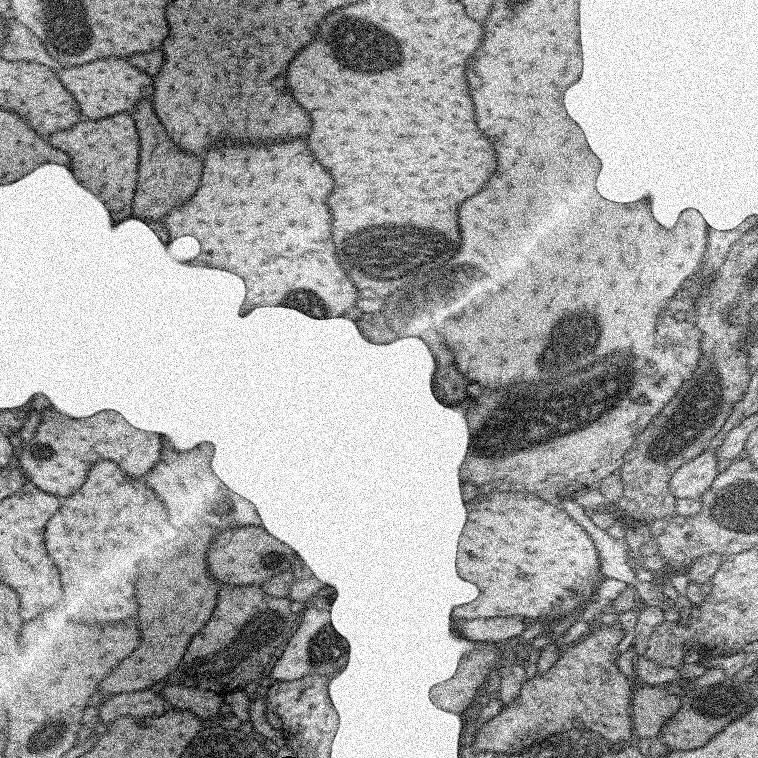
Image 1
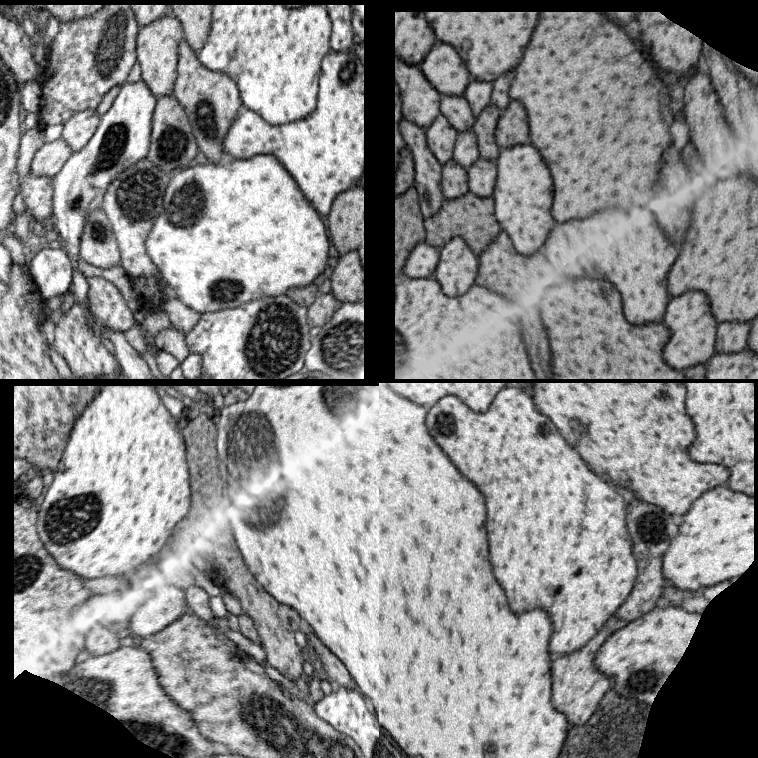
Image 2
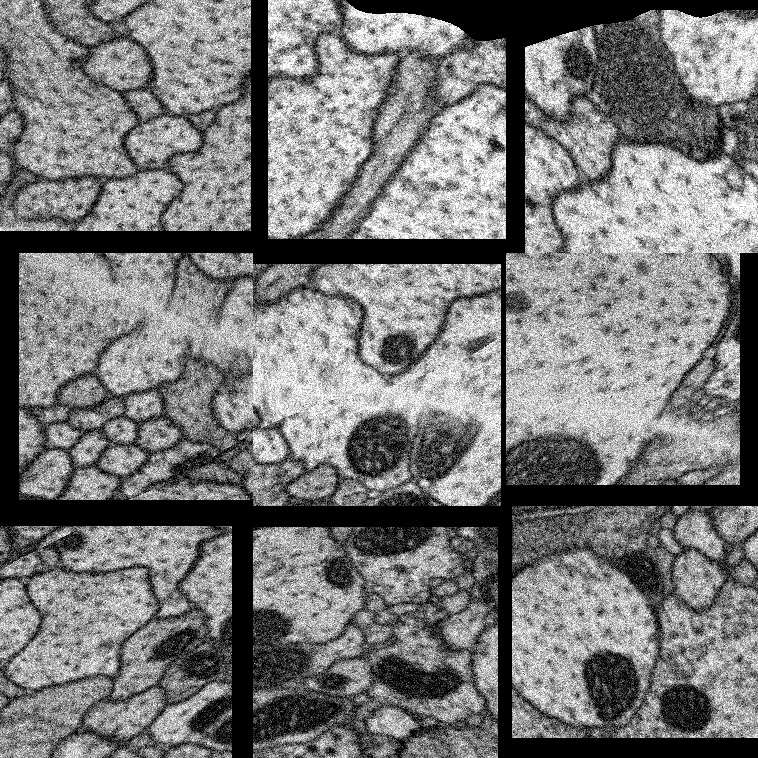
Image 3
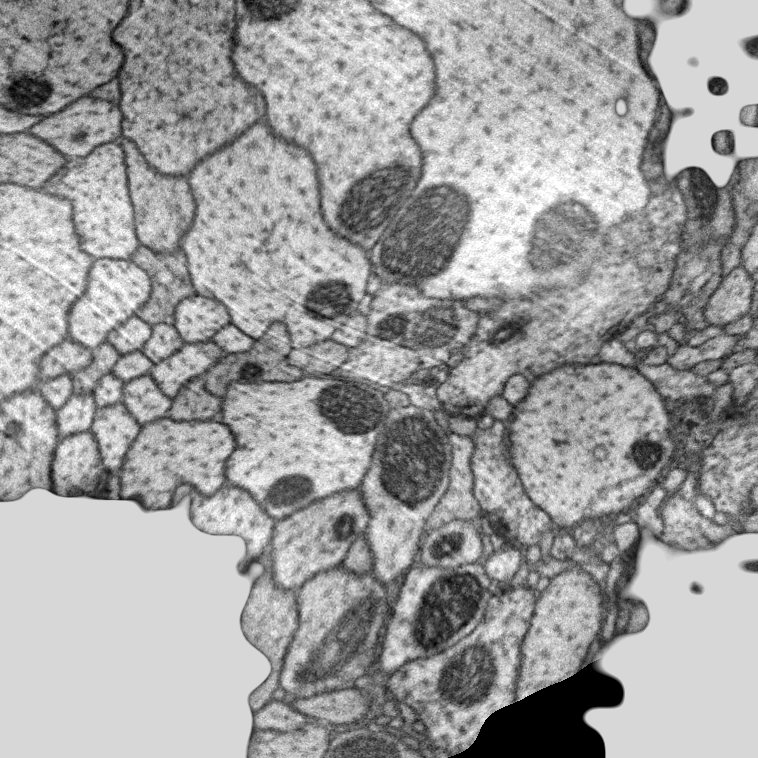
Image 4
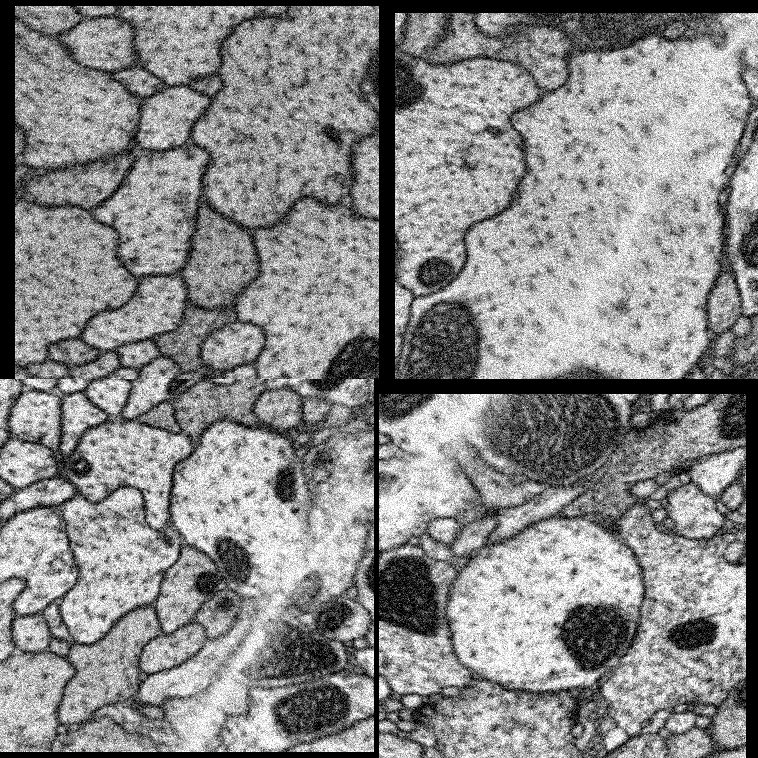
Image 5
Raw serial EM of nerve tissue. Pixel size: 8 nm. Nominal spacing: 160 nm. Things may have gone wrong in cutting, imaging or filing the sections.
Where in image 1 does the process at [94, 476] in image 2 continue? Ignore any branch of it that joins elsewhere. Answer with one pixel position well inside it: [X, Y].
[506, 556]

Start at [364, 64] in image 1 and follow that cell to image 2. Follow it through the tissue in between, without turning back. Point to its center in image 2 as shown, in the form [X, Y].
[555, 526]

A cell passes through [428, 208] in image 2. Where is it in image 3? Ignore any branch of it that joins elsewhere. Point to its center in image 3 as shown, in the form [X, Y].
[186, 460]

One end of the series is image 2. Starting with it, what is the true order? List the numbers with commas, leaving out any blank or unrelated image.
2, 3, 5, 4, 1

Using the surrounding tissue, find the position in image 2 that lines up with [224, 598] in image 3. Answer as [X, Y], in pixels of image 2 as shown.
[247, 189]

